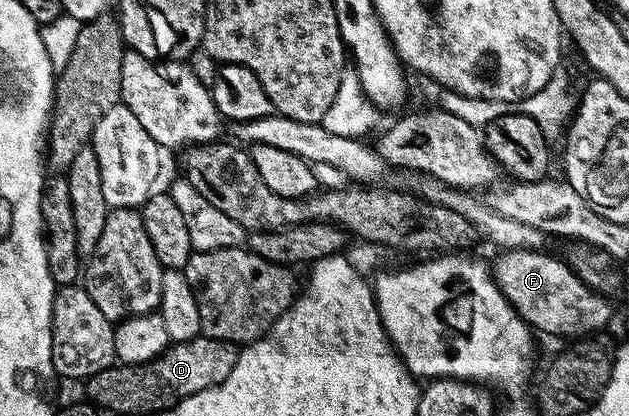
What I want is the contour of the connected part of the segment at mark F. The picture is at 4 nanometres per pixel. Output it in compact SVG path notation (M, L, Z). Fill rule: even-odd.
M506 250L503 251L494 265L494 277L496 286L506 296L506 300L520 314L520 317L528 323L533 331L541 330L544 334L557 334L560 338L576 340L581 336L592 336L600 330L612 318L612 306L605 295L596 290L591 290L580 277L568 267L563 257L555 258L549 252L537 250Z

